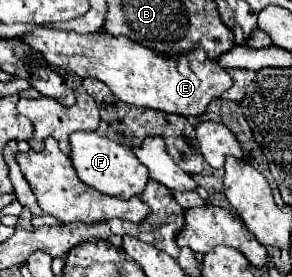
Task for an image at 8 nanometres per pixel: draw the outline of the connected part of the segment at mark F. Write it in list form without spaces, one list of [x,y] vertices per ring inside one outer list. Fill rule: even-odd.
[[[83,131],[71,133],[69,143],[71,143],[69,159],[71,159],[73,169],[77,171],[79,179],[85,185],[91,185],[105,195],[115,195],[121,199],[131,199],[133,195],[143,193],[143,189],[149,181],[149,171],[147,171],[147,167],[143,167],[143,163],[135,157],[135,153],[131,149],[127,149],[111,139],[105,139],[97,133],[83,133]]]

